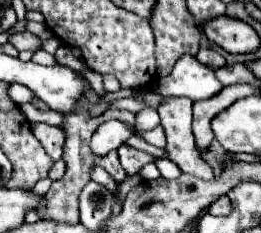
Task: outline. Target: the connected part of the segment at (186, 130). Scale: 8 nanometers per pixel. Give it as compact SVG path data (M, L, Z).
M185 97L163 99L159 105L161 125L167 135L165 159L179 165L183 173L191 173L199 179L213 179L213 169L199 157L195 139L191 133L191 107L193 103Z

